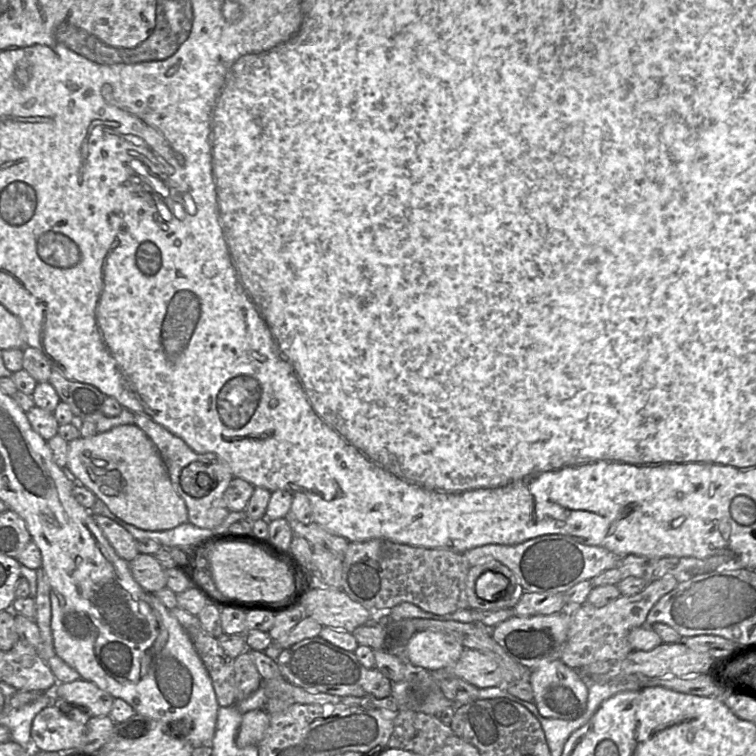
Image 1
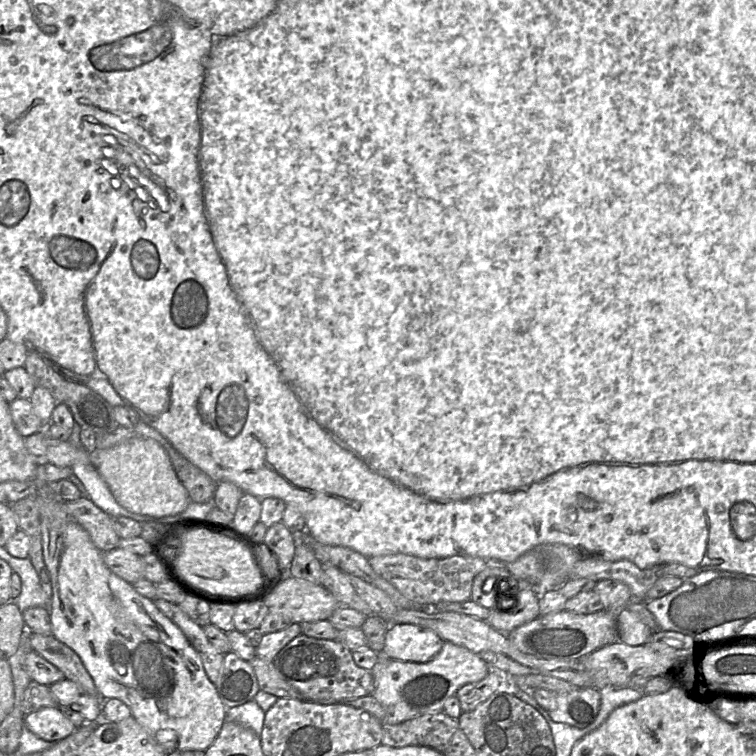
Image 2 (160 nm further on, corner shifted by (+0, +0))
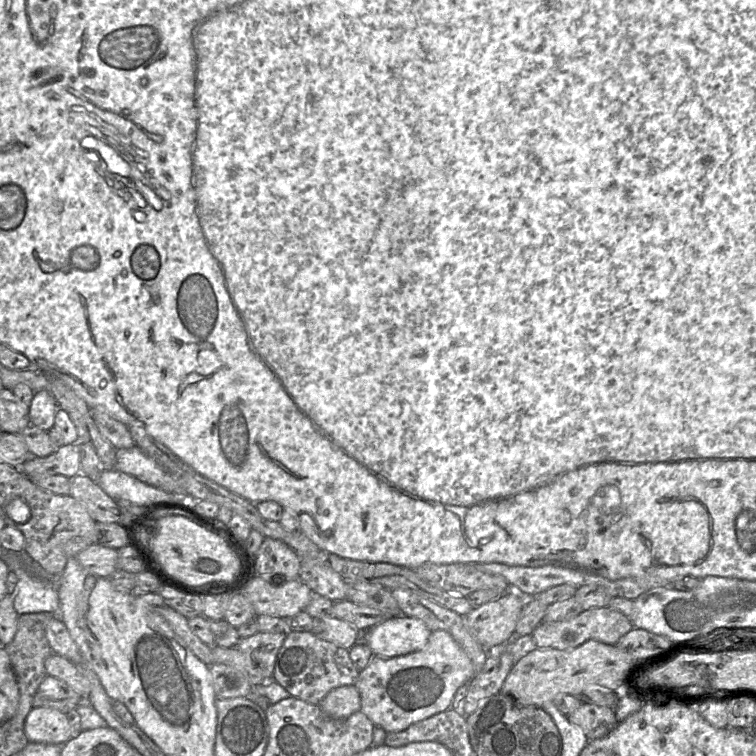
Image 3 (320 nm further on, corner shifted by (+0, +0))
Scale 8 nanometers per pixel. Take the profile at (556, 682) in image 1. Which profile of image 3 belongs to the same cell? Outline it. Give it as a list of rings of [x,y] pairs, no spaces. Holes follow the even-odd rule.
[[[581,704],[567,717],[581,727],[589,741],[607,736],[619,724],[614,709],[592,704]]]

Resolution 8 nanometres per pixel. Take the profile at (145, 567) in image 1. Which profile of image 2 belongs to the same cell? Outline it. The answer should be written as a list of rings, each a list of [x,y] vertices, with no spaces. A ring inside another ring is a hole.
[[[114,548],[103,552],[105,565],[118,577],[132,584],[143,576],[143,559],[122,548]]]

